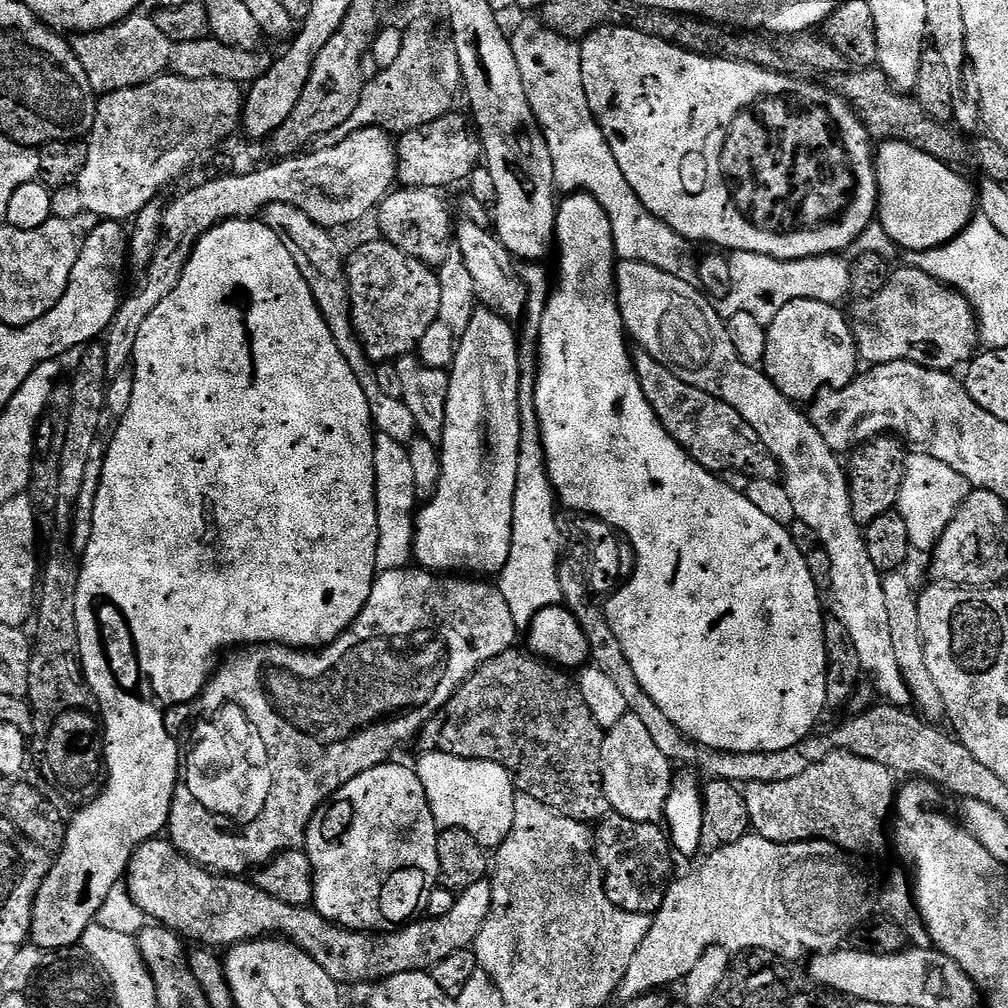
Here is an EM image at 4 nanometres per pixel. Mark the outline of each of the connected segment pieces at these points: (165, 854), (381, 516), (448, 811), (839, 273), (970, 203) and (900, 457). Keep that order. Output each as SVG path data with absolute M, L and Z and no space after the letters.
M164 838L148 840L138 845L126 873L130 898L144 911L149 921L171 928L173 932L189 941L201 940L201 945L212 950L224 950L244 940L275 936L283 938L306 954L310 954L310 958L314 958L314 962L318 962L318 966L322 966L322 970L326 970L326 974L330 974L330 978L334 978L341 986L379 982L394 974L428 972L438 962L442 962L442 958L450 958L450 954L475 945L482 926L488 921L492 905L492 885L487 879L483 879L474 882L474 886L457 895L456 901L450 904L450 914L433 915L433 920L417 918L394 932L354 932L351 928L339 928L336 924L331 924L329 920L316 913L315 907L303 908L278 902L278 898L270 898L270 894L266 894L266 890L262 890L256 883L248 881L247 884L246 881L247 879L239 876L213 875L201 864L196 864L188 856L183 856Z
M377 435L374 442L374 470L376 471L376 505L378 506L377 573L409 567L412 555L412 533L418 511L418 497L414 486L414 470L410 467L407 447L389 436Z
M425 752L414 764L418 778L426 790L430 810L441 829L466 830L486 850L500 847L514 826L517 790L510 774L494 762L467 760L441 752Z
M740 254L732 260L731 290L716 303L716 311L727 320L734 314L748 313L758 318L765 326L772 323L778 310L795 300L817 300L827 304L839 305L844 295L852 292L850 274L852 273L849 261L839 255L815 256L805 260L779 260L769 256L749 256Z
M886 140L875 149L876 185L880 191L878 222L905 253L925 252L956 237L978 208L978 192L959 176L955 167L910 146Z
M889 434L875 436L867 440L851 453L847 461L848 489L850 490L850 510L857 524L866 526L874 522L874 518L882 518L882 514L896 508L896 500L900 497L900 487L904 477L906 448L897 437Z

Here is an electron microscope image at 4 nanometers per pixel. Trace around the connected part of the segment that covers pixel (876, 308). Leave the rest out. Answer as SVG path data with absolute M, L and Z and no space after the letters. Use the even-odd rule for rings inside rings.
M903 266L889 275L886 286L882 290L878 290L878 294L873 296L865 296L857 299L856 305L853 306L852 312L850 311L850 323L852 325L852 333L856 339L856 350L861 361L865 360L865 365L871 366L874 364L885 364L886 362L894 362L895 360L909 360L915 364L920 364L923 368L933 368L939 372L952 372L956 367L967 365L969 361L977 355L978 345L980 344L980 324L976 320L976 311L970 306L970 302L961 292L956 291L954 288L948 287L943 284L941 280L930 278L930 274L926 274L922 270L911 266Z

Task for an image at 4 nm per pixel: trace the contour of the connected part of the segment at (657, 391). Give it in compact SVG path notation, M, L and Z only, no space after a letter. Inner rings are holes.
M637 351L634 363L642 394L646 394L646 402L650 402L656 418L662 422L670 438L674 438L674 442L678 442L678 446L682 446L706 471L719 474L738 470L738 474L746 474L754 480L781 479L780 465L770 450L766 450L754 426L750 426L734 406L726 406L726 402L682 382L682 378L666 370L666 366L650 358L650 354Z

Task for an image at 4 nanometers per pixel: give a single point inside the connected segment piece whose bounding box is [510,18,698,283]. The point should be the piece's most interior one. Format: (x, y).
(551, 65)

